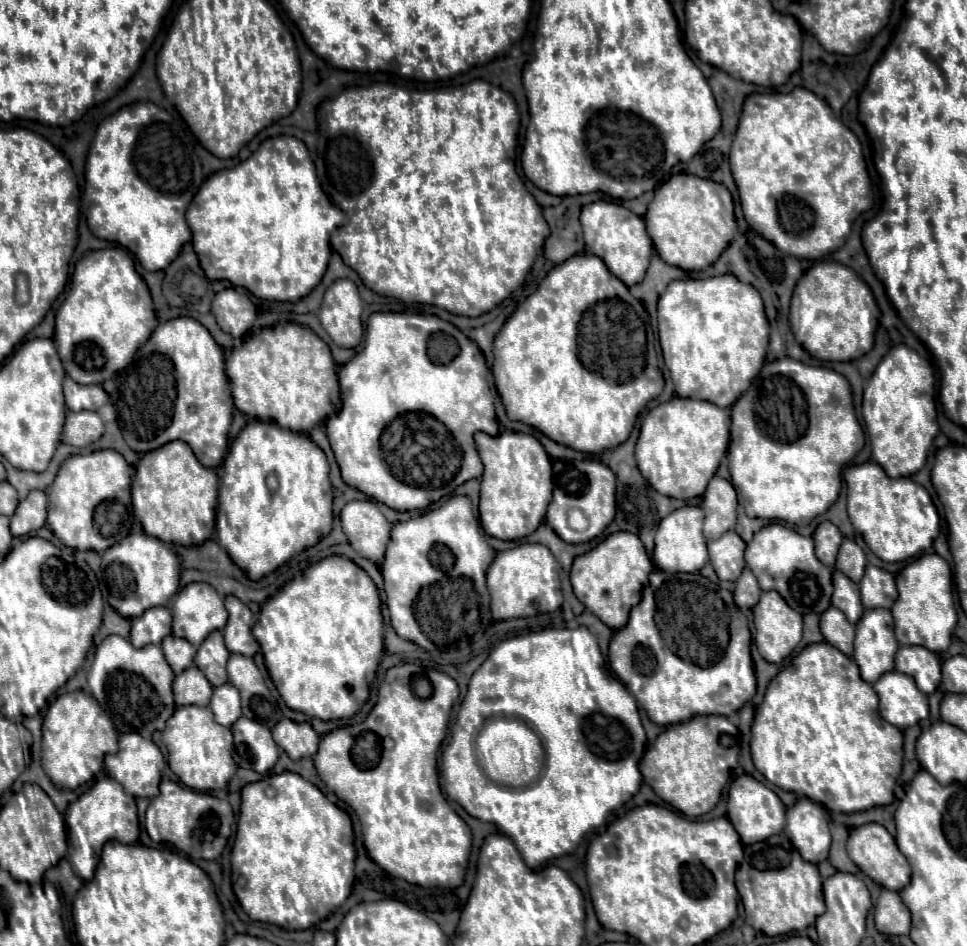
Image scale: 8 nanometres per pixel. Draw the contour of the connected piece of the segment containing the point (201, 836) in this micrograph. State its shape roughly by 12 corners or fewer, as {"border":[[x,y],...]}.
{"border":[[163,780],[145,814],[155,842],[221,856],[229,802]]}

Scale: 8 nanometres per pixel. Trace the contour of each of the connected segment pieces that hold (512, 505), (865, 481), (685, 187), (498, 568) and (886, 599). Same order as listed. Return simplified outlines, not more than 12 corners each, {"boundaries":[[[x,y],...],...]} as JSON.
{"boundaries":[[[475,434],[479,521],[519,540],[545,520],[552,464],[529,434]],[[877,462],[849,466],[849,520],[877,558],[931,548],[939,514],[923,486]],[[675,174],[645,224],[659,256],[711,266],[737,230],[729,190]],[[543,544],[499,552],[487,586],[495,620],[555,612],[557,560]],[[867,566],[859,588],[865,608],[891,608],[893,574]]]}

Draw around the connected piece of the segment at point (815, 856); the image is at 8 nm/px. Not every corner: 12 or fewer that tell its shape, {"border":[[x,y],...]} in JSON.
{"border":[[809,798],[787,808],[785,834],[803,860],[829,858],[827,810]]}

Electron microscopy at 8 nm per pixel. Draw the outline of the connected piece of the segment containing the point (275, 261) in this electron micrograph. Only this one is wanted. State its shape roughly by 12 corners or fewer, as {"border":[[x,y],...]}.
{"border":[[267,138],[187,208],[209,280],[277,302],[323,278],[345,212]]}

